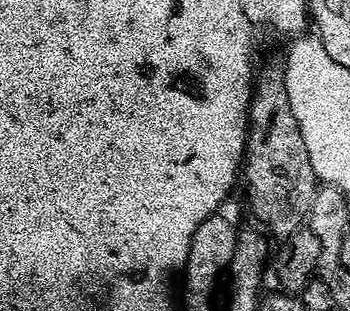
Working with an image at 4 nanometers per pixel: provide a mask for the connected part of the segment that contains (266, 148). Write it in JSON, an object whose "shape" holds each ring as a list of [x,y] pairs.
{"shape":[[[279,62],[266,64],[254,75],[242,179],[248,182],[248,201],[252,205],[252,215],[269,236],[277,235],[277,240],[283,241],[300,230],[312,209],[318,180],[314,165],[310,165],[310,153],[306,153],[306,141],[302,141],[302,129],[298,129],[294,109],[290,109],[284,68]]]}

